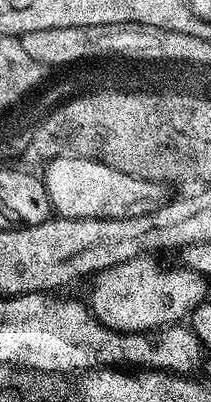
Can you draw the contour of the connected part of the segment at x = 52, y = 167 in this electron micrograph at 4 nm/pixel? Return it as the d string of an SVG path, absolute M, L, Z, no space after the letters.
M69 155L67 157L59 157L55 156L51 158L51 161L47 164L47 169L44 172L41 172L41 179L43 185L45 186L45 190L49 194L49 202L51 203L52 209L60 217L66 218L68 220L72 220L73 218L105 218L106 220L112 220L113 218L129 218L130 216L145 216L149 212L156 211L157 203L155 204L155 199L158 198L159 192L161 192L160 185L153 184L149 181L143 181L139 177L130 176L127 173L123 173L121 170L117 168L110 168L109 166L101 163L97 160L90 160L85 157L77 157L73 155Z

